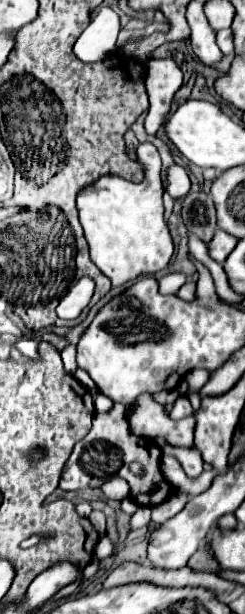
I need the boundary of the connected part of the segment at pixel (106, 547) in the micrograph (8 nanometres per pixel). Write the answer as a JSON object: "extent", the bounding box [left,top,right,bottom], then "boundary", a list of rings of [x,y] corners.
{"extent":[94,534,114,560],"boundary":[[[104,534],[99,538],[98,543],[95,546],[94,556],[97,560],[108,559],[112,557],[114,553],[114,543],[109,539],[109,537]]]}

